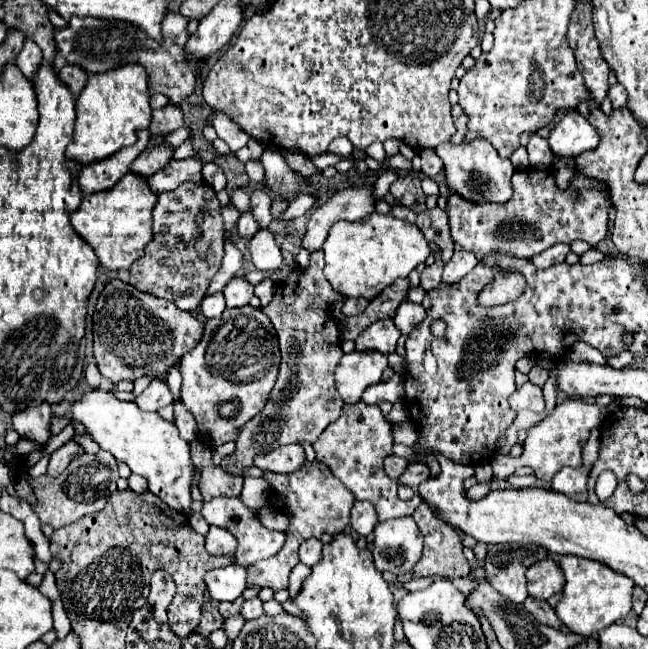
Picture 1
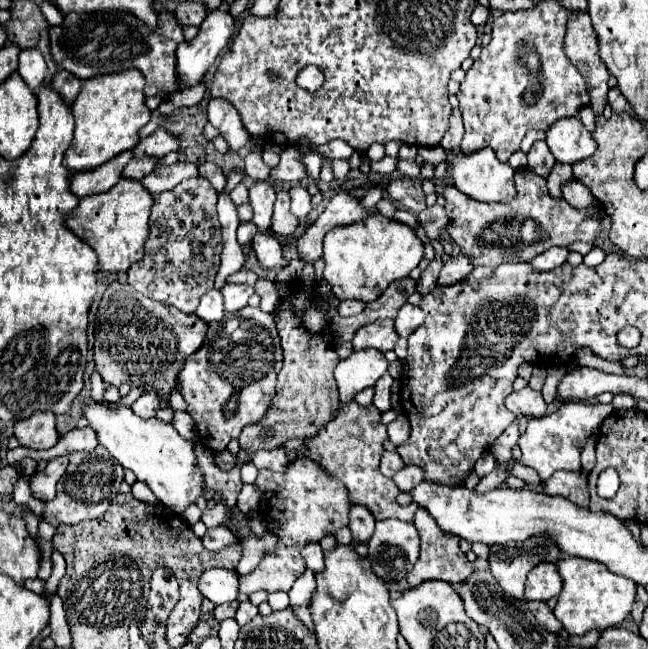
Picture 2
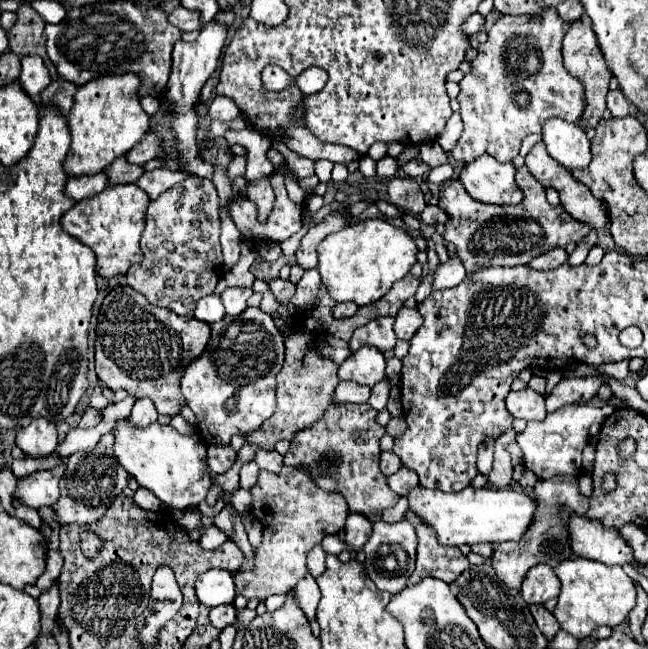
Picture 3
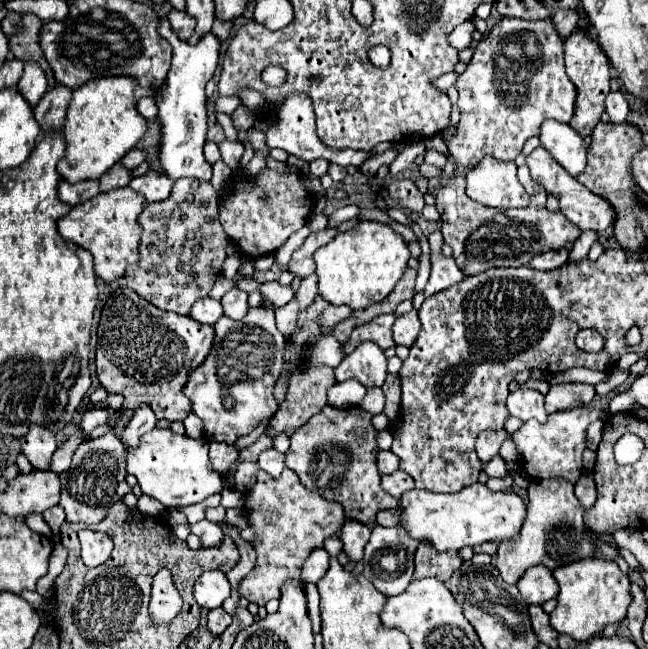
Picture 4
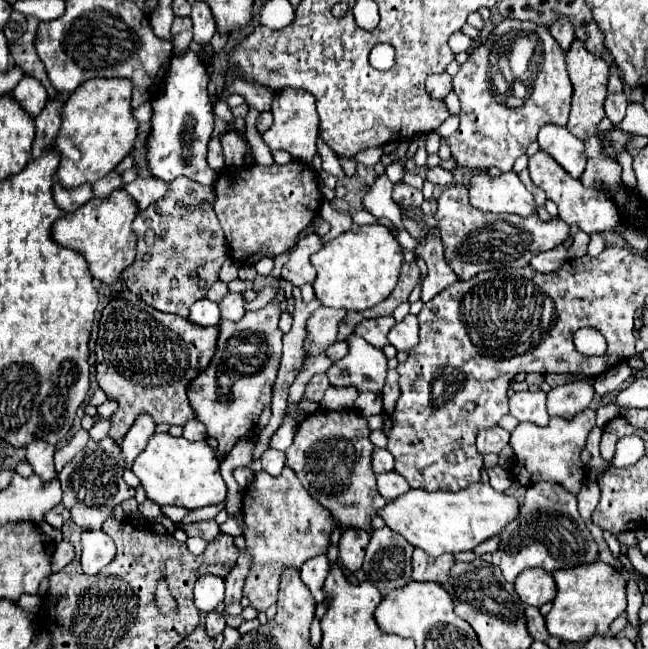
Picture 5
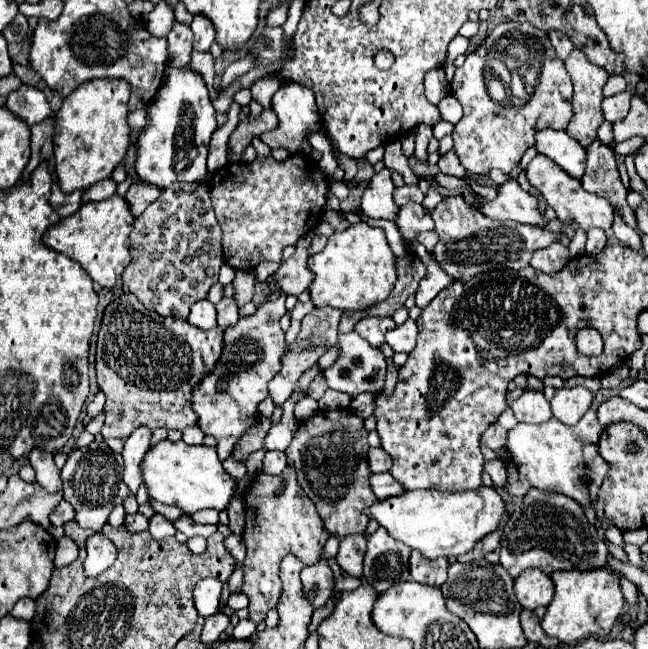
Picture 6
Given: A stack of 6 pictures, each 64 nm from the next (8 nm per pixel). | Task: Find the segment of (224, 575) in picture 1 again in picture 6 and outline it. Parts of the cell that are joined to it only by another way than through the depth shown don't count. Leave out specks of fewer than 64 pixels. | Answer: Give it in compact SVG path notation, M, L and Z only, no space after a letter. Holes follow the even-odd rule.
M204 578L194 588L194 606L200 616L212 616L218 612L220 606L220 594L222 594L222 582L216 578Z

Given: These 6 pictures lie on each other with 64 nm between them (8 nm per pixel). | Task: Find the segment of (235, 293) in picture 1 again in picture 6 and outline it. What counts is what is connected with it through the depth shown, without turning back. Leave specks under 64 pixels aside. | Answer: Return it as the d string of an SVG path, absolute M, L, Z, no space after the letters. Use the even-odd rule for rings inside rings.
M224 298L220 304L216 304L218 310L218 326L226 328L238 322L238 304L234 298Z

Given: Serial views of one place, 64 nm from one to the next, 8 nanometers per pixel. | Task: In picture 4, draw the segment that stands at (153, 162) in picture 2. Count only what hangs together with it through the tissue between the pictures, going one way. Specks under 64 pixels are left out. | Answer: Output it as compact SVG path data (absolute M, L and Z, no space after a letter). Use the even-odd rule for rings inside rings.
M116 162L108 172L104 172L104 176L100 176L100 190L108 192L114 188L122 188L128 186L132 182L132 170L128 170L122 162Z

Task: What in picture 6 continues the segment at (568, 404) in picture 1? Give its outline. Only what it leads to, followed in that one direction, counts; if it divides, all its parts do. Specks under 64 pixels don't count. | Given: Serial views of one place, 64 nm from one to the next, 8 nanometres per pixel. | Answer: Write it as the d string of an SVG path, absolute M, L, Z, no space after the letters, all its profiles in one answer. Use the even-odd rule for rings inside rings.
M588 410L576 426L564 426L556 418L550 418L546 424L540 424L540 426L530 426L530 424L514 426L508 432L508 444L506 444L508 456L510 456L506 463L510 494L524 496L528 492L528 488L534 486L534 488L540 488L540 490L554 490L554 492L572 496L576 502L586 504L588 502L588 486L586 486L586 466L584 466L584 460L582 460L582 448L590 442L598 442L600 434L602 434L602 426L598 424L594 410Z

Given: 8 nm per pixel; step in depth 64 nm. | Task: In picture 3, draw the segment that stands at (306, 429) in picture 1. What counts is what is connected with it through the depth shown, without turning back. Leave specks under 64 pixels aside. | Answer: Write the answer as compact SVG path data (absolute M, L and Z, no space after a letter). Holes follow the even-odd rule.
M300 322L284 326L280 328L280 332L284 336L286 360L276 376L276 412L256 432L244 434L250 446L262 450L272 450L278 440L292 440L298 432L322 420L326 408L334 404L334 392L340 382L336 376L338 364L334 364L330 358L324 358L318 350L320 334L306 330L306 326Z

